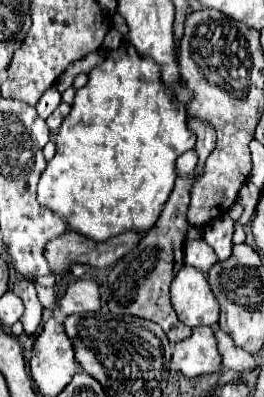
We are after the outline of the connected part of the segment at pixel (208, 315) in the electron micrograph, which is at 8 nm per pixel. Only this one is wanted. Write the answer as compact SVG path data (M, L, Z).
M184 265L170 287L172 305L178 319L188 327L218 323L220 307L210 291L208 279L198 269Z

